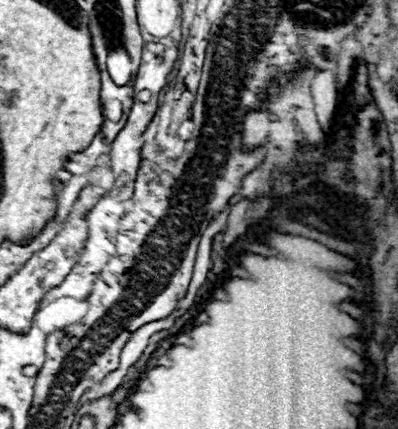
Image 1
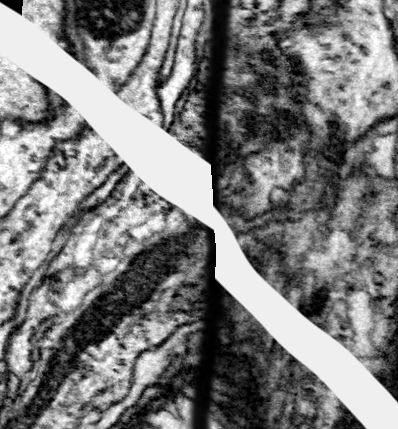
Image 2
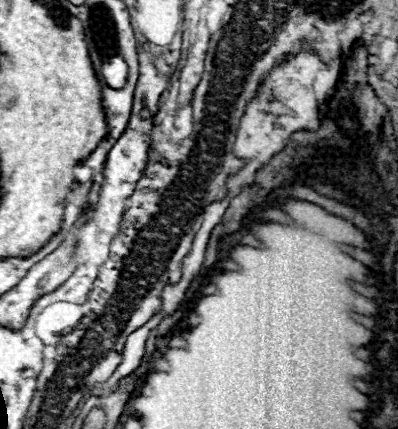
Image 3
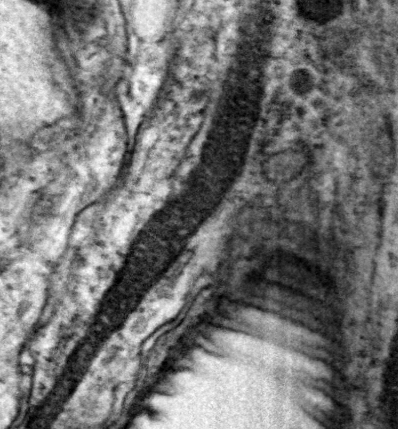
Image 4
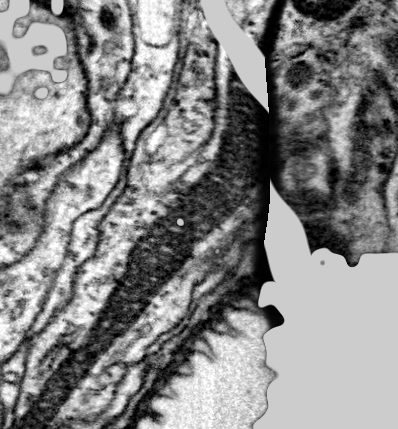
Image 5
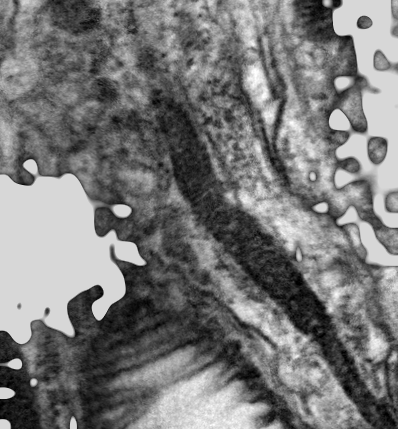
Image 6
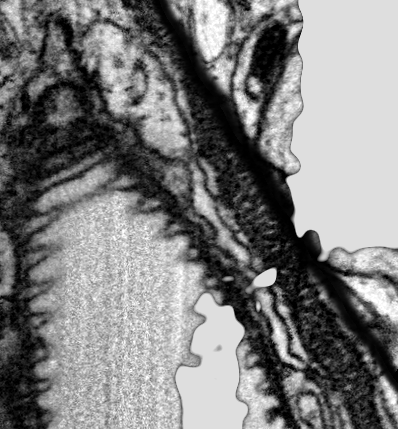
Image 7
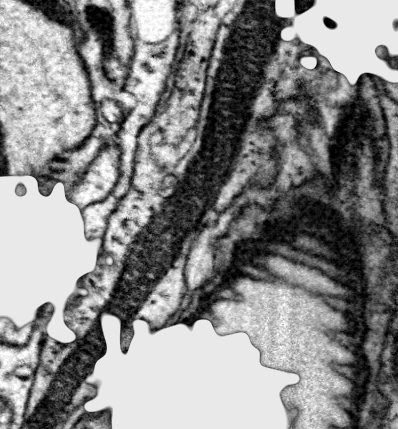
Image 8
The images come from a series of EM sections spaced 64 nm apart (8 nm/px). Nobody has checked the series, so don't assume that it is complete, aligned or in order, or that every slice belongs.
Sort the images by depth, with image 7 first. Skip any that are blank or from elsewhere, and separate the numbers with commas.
7, 3, 1, 8, 5, 4, 6, 2

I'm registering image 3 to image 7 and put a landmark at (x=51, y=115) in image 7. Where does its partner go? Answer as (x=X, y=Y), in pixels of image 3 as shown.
(x=358, y=122)

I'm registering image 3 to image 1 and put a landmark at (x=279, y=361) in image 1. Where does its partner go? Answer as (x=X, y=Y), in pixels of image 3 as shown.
(x=277, y=361)

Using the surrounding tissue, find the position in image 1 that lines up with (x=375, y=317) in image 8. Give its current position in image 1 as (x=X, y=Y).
(x=374, y=315)

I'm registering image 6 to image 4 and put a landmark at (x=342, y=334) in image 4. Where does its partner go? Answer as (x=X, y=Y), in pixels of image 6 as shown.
(x=77, y=352)

